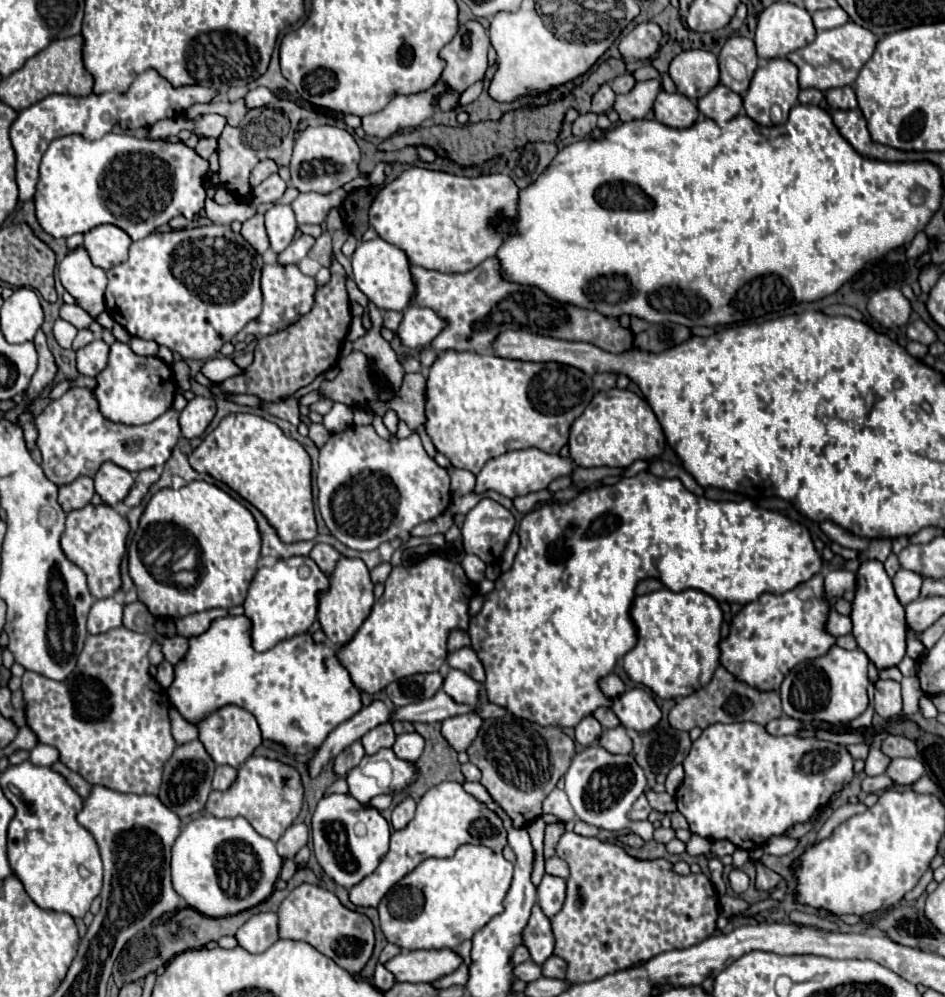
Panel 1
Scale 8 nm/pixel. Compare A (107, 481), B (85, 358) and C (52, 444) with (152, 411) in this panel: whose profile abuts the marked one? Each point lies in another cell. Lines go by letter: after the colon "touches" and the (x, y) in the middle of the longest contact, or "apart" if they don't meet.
A: apart
B: touches (107, 362)
C: touches (123, 422)

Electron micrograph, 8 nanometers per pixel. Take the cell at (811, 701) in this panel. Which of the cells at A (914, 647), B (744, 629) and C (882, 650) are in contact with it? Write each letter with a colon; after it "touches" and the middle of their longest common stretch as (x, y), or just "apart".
A: apart
B: touches (803, 661)
C: touches (864, 652)

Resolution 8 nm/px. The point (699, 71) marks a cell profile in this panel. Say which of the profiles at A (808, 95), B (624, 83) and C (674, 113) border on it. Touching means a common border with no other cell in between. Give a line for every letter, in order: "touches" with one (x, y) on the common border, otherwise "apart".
A: apart
B: apart
C: touches (686, 96)

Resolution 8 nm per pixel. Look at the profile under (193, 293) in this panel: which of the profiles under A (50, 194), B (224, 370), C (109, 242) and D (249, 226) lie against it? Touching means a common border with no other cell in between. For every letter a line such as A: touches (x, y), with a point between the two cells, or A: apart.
A: touches (143, 238)
B: touches (210, 358)
C: touches (123, 261)
D: touches (250, 244)

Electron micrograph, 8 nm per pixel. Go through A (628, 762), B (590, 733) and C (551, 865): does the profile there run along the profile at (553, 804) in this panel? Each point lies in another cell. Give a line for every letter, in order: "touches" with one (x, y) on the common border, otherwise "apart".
A: touches (570, 804)
B: apart
C: apart

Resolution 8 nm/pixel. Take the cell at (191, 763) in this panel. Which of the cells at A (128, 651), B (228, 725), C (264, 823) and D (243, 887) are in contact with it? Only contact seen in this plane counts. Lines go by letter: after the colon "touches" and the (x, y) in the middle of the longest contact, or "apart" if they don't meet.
A: touches (163, 769)
B: touches (207, 752)
C: touches (206, 800)
D: touches (194, 816)

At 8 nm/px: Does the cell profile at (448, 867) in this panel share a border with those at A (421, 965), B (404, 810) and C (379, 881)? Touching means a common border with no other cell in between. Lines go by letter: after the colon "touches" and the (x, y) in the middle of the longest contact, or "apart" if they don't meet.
A: touches (428, 949)
B: apart
C: touches (438, 858)

